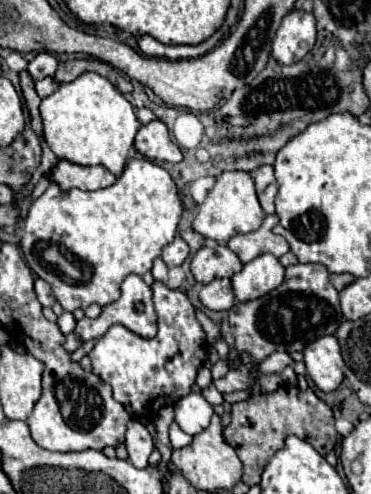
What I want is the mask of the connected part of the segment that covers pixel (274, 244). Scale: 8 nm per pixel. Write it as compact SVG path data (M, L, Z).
M265 215L261 227L251 233L239 233L233 235L227 241L227 247L243 261L249 263L255 257L263 253L271 253L275 257L281 257L289 251L287 241L281 235L275 235L271 229L277 225L277 215Z

